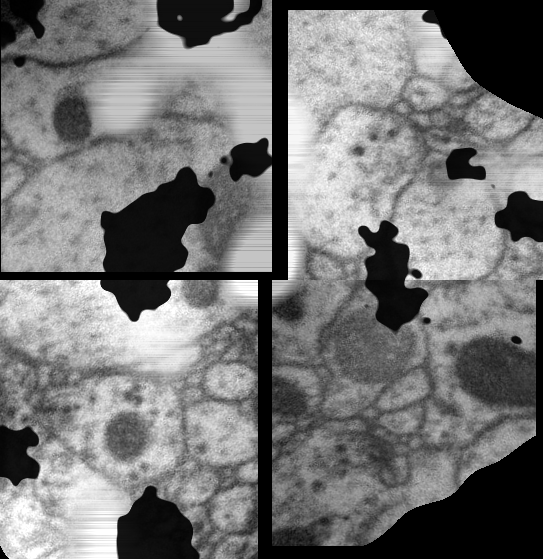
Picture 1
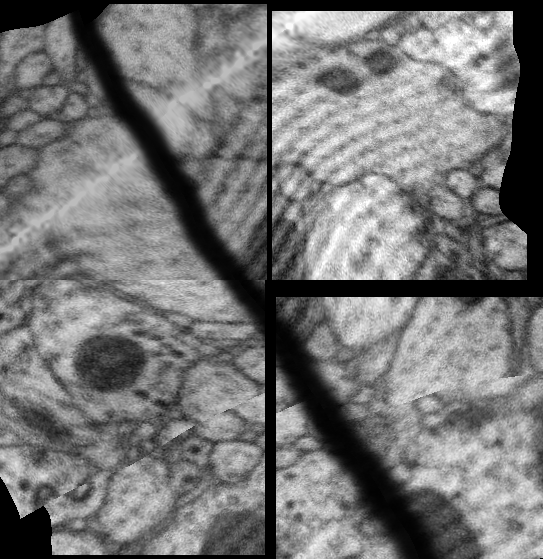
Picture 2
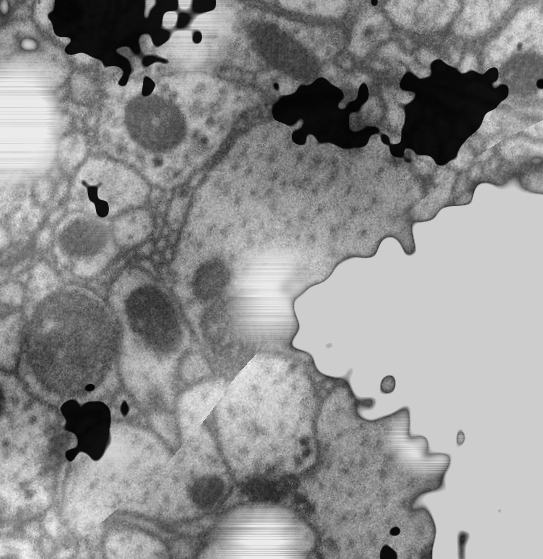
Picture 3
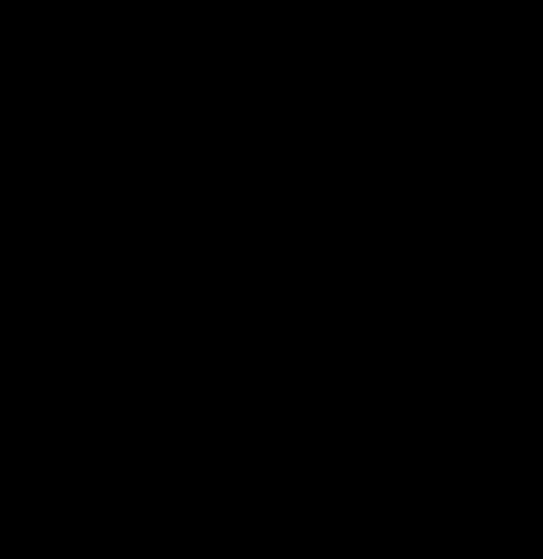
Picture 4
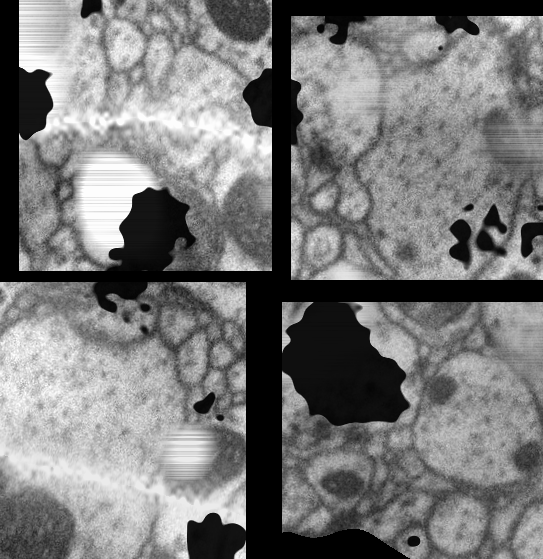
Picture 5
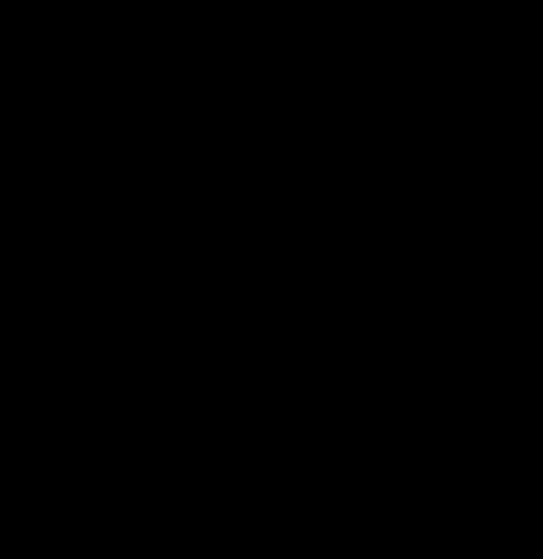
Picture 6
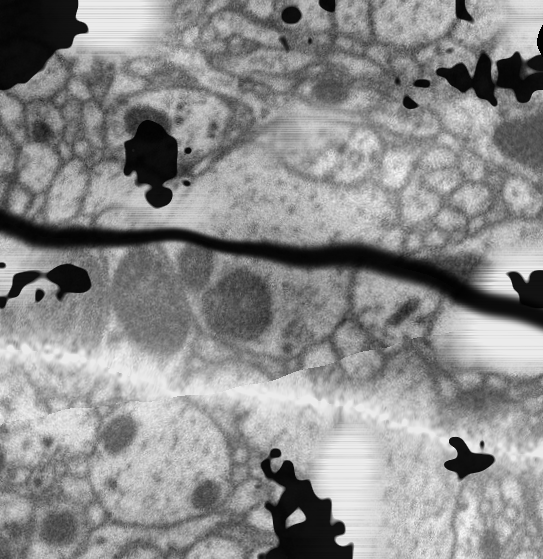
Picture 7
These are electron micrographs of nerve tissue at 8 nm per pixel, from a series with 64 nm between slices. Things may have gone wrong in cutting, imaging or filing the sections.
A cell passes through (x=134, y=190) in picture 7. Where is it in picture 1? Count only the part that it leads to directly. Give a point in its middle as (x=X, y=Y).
(x=222, y=435)

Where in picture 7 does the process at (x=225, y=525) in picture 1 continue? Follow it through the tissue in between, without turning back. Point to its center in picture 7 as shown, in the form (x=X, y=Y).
(x=37, y=162)

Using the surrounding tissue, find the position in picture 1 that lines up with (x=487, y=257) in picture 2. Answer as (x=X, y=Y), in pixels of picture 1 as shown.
(x=483, y=134)

